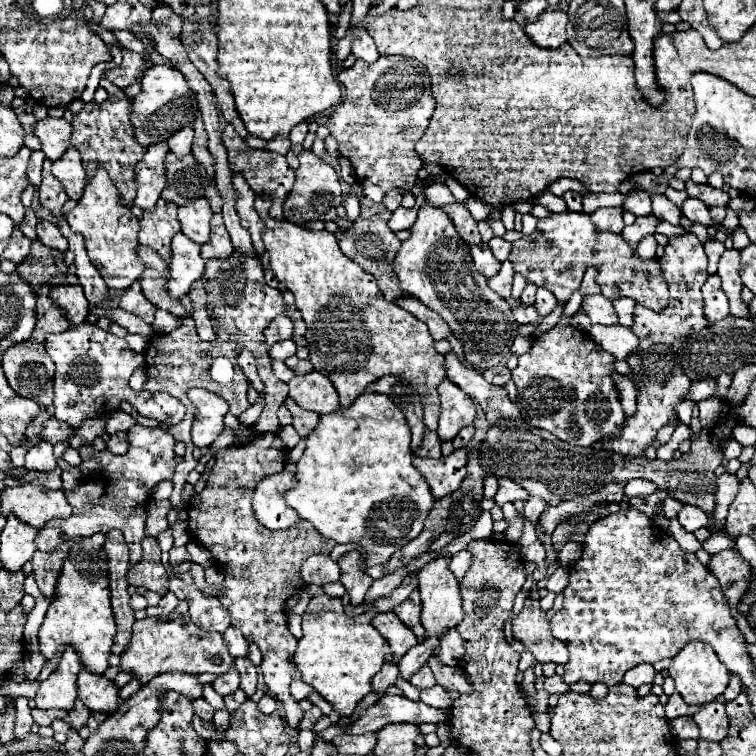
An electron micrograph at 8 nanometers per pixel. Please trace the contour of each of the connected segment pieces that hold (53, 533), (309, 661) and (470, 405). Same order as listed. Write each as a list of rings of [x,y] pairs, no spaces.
[[[135,424],[129,434],[129,452],[125,456],[115,456],[109,450],[95,452],[91,446],[83,446],[81,458],[97,456],[101,466],[93,474],[91,482],[83,480],[77,490],[67,490],[67,500],[73,508],[73,514],[69,520],[49,520],[45,528],[39,530],[37,536],[37,548],[47,552],[59,546],[59,542],[75,538],[75,536],[91,536],[95,532],[109,532],[113,528],[121,530],[125,534],[125,542],[129,544],[129,554],[131,554],[131,564],[141,560],[141,540],[145,536],[143,526],[145,526],[145,504],[151,494],[151,490],[161,482],[161,480],[173,480],[175,474],[175,438],[165,432],[163,428],[145,428],[141,424]]]
[[[327,594],[313,596],[303,614],[303,638],[293,660],[301,672],[301,680],[311,684],[341,716],[351,716],[355,706],[371,692],[371,678],[389,654],[387,640],[371,626],[375,614],[377,608],[359,616],[347,616],[341,598],[329,598]]]
[[[445,378],[439,386],[439,400],[441,400],[441,416],[439,416],[439,440],[453,440],[457,432],[475,420],[475,402],[469,394],[465,394],[457,384]]]

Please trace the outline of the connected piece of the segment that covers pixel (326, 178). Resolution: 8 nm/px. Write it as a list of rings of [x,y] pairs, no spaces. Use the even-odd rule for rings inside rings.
[[[303,150],[299,154],[299,160],[301,160],[301,166],[295,172],[297,174],[295,186],[283,204],[283,216],[295,224],[305,224],[311,220],[323,220],[323,222],[335,220],[337,218],[335,210],[341,204],[341,186],[335,170],[323,160],[319,160],[311,150]]]

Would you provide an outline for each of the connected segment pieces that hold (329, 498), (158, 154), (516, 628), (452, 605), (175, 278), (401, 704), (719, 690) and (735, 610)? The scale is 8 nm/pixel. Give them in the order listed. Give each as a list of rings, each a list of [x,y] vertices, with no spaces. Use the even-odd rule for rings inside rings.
[[[365,392],[351,406],[319,418],[317,428],[307,436],[307,448],[297,464],[297,486],[285,494],[285,500],[325,538],[333,538],[339,544],[361,544],[367,552],[367,566],[385,564],[397,548],[423,532],[423,522],[433,506],[429,484],[413,466],[409,444],[411,432],[401,408],[385,394]]]
[[[159,142],[147,148],[141,162],[135,166],[135,184],[137,196],[135,204],[143,210],[149,210],[157,204],[163,188],[167,186],[167,172],[163,166],[165,156],[169,154],[167,142]]]
[[[527,598],[523,610],[513,620],[513,636],[525,644],[537,662],[565,664],[569,660],[569,648],[565,642],[551,636],[545,610],[535,598]]]
[[[437,556],[417,572],[419,592],[421,592],[421,602],[423,602],[421,624],[427,636],[441,636],[445,630],[457,626],[463,620],[461,588],[459,588],[457,578],[449,570],[449,562],[451,562],[451,556]]]
[[[183,232],[173,238],[173,256],[169,260],[171,274],[169,274],[169,294],[179,298],[187,296],[191,284],[203,278],[205,260],[201,258],[201,244],[189,240]]]
[[[381,696],[375,706],[371,706],[367,712],[361,714],[359,720],[355,720],[347,734],[365,734],[365,732],[377,732],[383,726],[391,722],[411,722],[411,724],[423,724],[433,722],[441,724],[447,720],[447,714],[439,708],[431,708],[425,702],[413,702],[405,696]]]
[[[689,642],[683,650],[679,650],[679,654],[673,658],[673,664],[669,666],[669,676],[675,680],[675,690],[687,704],[713,702],[725,692],[729,682],[729,670],[725,668],[725,664],[717,658],[713,648],[701,642]]]
[[[733,548],[713,554],[711,562],[709,562],[709,570],[711,570],[711,574],[717,576],[721,588],[723,588],[723,594],[731,608],[731,616],[737,620],[737,624],[741,624],[743,614],[739,612],[739,602],[741,602],[743,594],[749,590],[755,570],[739,554],[739,550],[733,550]]]

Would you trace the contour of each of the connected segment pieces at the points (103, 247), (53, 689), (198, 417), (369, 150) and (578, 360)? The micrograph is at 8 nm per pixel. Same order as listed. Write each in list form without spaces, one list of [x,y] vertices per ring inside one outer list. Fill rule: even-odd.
[[[97,168],[95,176],[85,186],[85,192],[79,198],[77,206],[67,214],[67,222],[73,232],[79,232],[85,238],[85,248],[91,264],[99,270],[109,288],[129,288],[135,280],[139,280],[141,272],[145,270],[145,264],[137,254],[139,218],[131,212],[131,208],[123,204],[121,194],[117,192],[117,188],[113,188],[113,180],[105,172],[105,168]]]
[[[67,648],[61,656],[61,662],[57,664],[55,672],[41,682],[39,692],[35,696],[37,708],[61,708],[71,710],[73,702],[77,698],[77,674],[81,670],[77,652],[73,648]]]
[[[191,388],[187,396],[195,404],[195,422],[191,428],[193,444],[199,448],[211,446],[225,428],[223,418],[229,412],[229,404],[205,388]]]
[[[381,56],[373,64],[357,58],[351,68],[343,68],[339,72],[339,82],[343,86],[343,100],[325,122],[331,136],[339,142],[339,154],[349,158],[361,184],[377,184],[385,192],[391,188],[405,188],[405,192],[409,192],[417,182],[417,170],[423,166],[415,152],[415,144],[425,134],[435,110],[427,68],[405,56]]]
[[[553,326],[545,334],[533,340],[533,348],[519,356],[519,366],[513,370],[513,382],[517,386],[517,408],[521,408],[523,418],[543,430],[549,430],[559,440],[577,446],[593,446],[601,436],[609,436],[609,432],[617,432],[621,428],[621,420],[625,414],[619,404],[619,394],[611,380],[613,372],[613,356],[597,346],[583,330],[575,326]]]

